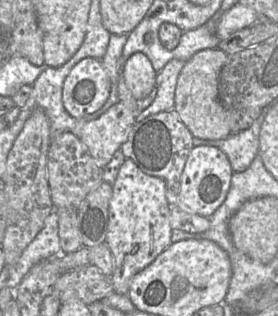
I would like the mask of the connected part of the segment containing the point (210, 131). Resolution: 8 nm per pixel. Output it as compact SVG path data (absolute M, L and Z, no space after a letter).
M218 48L195 53L182 68L175 90L175 108L192 135L196 138L219 140L237 133L232 114L219 99L219 77L228 54Z

